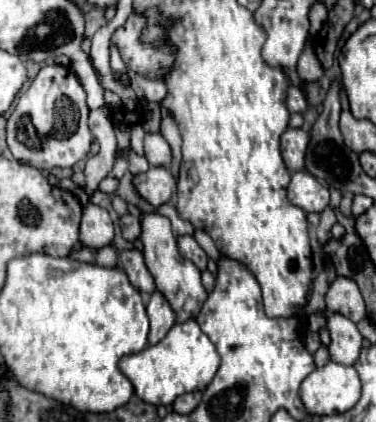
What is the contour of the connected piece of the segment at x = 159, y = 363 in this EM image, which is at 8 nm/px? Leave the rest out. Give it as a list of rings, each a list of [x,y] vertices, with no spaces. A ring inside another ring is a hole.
[[[187,319],[183,323],[175,323],[157,345],[149,345],[139,353],[125,355],[119,361],[119,369],[133,383],[139,399],[151,405],[171,405],[183,393],[205,389],[215,377],[219,361],[221,359],[211,339],[207,339],[195,319]]]

